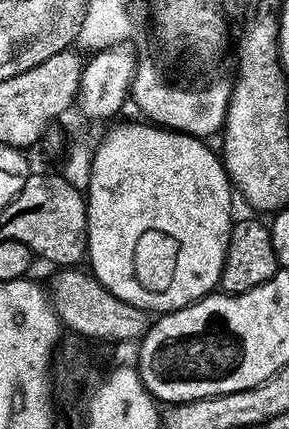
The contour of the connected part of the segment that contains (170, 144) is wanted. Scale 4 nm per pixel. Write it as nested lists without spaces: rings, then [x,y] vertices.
[[[150,122],[143,124],[119,124],[111,128],[103,136],[103,141],[93,150],[91,158],[91,180],[85,189],[87,202],[87,255],[91,260],[89,271],[109,290],[109,294],[117,294],[121,302],[129,302],[129,306],[137,306],[148,314],[162,314],[181,310],[185,306],[195,304],[210,295],[219,285],[221,270],[225,266],[225,254],[229,246],[229,234],[233,223],[231,216],[231,196],[233,185],[227,179],[227,172],[223,168],[223,161],[210,148],[210,143],[204,142],[198,136],[191,136],[187,132],[177,132],[169,128],[156,126]]]

